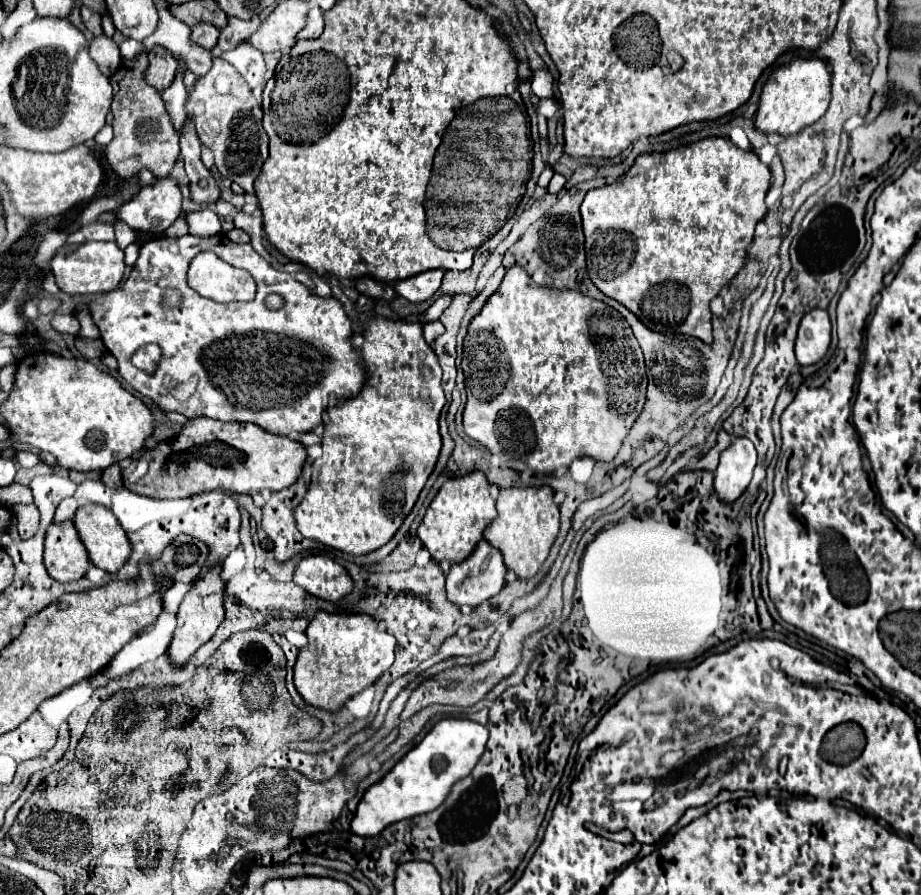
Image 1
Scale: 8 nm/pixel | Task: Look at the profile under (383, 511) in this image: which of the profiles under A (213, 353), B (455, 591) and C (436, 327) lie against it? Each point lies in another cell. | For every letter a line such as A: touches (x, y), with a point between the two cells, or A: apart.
A: touches (356, 393)
B: apart
C: touches (423, 331)

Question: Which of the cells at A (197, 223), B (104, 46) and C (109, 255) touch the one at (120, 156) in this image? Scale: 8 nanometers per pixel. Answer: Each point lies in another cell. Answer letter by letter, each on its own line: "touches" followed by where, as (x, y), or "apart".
A: apart
B: touches (117, 68)
C: apart

